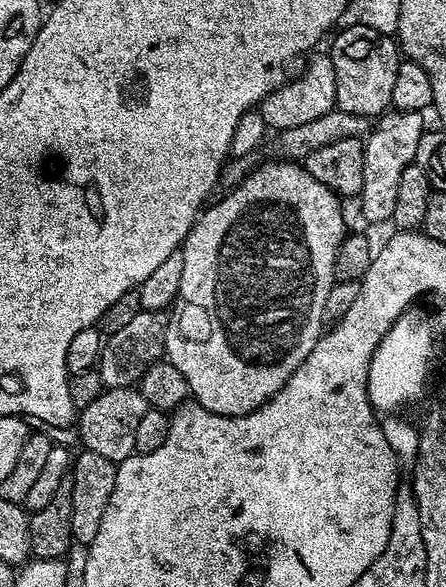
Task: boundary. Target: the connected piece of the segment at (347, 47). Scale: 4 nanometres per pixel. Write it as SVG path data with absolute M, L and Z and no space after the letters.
M353 25L342 28L330 43L333 77L337 81L336 108L345 113L368 117L376 117L375 115L381 114L383 110L388 110L391 107L393 84L401 62L401 48L398 42L392 36L377 33L377 29Z

